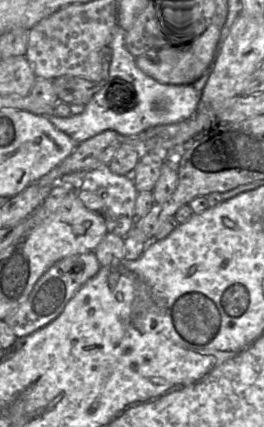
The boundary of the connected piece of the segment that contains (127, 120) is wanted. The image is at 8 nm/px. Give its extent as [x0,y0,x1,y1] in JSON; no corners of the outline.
[49,24,212,144]

